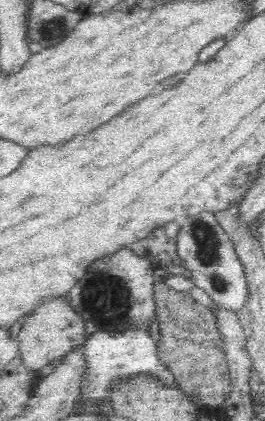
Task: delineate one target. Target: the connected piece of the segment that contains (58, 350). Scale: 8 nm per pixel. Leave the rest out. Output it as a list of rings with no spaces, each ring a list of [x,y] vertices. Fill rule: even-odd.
[[[69,293],[48,296],[22,318],[19,353],[26,366],[42,376],[52,361],[66,356],[75,346],[84,345],[87,334],[84,316],[70,303]]]

